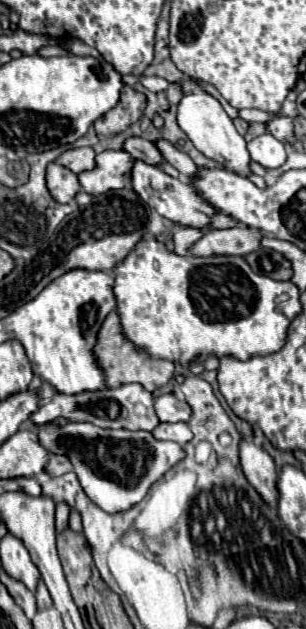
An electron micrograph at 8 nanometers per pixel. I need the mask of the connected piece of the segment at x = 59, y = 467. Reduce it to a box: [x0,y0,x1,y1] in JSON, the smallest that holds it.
[45,454,73,476]

